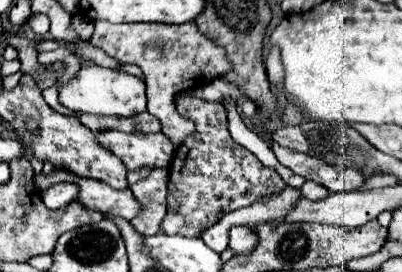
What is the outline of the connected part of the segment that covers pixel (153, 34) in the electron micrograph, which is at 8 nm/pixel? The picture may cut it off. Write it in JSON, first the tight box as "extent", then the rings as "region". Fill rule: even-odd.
{"extent":[89,20,229,148],"region":[[[105,20],[95,22],[95,32],[89,40],[93,46],[105,50],[121,64],[137,64],[143,70],[147,84],[147,110],[159,118],[161,132],[177,148],[187,136],[195,132],[195,124],[175,110],[175,94],[187,92],[197,84],[209,84],[229,70],[225,50],[209,42],[193,22],[185,24],[109,24]]]}

